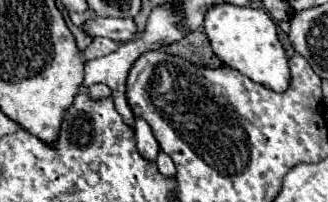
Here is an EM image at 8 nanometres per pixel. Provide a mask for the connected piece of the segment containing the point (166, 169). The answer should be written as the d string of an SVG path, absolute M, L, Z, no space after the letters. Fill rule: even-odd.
M159 154L159 158L155 160L157 170L165 176L165 178L175 178L175 164L167 154Z

